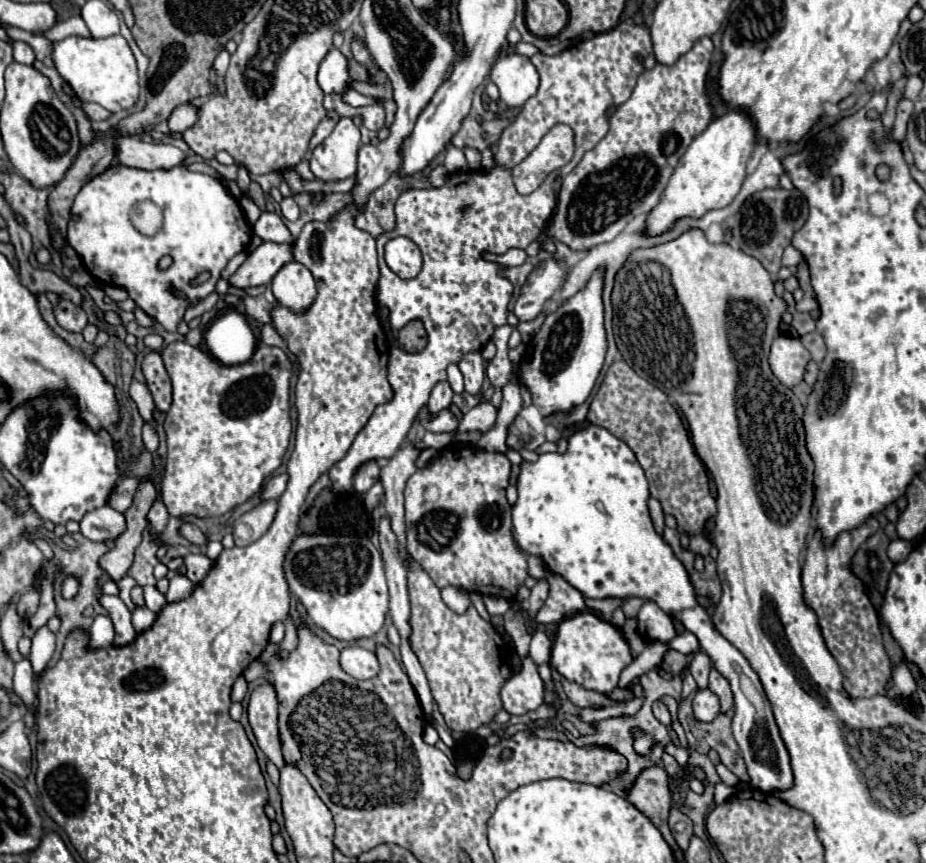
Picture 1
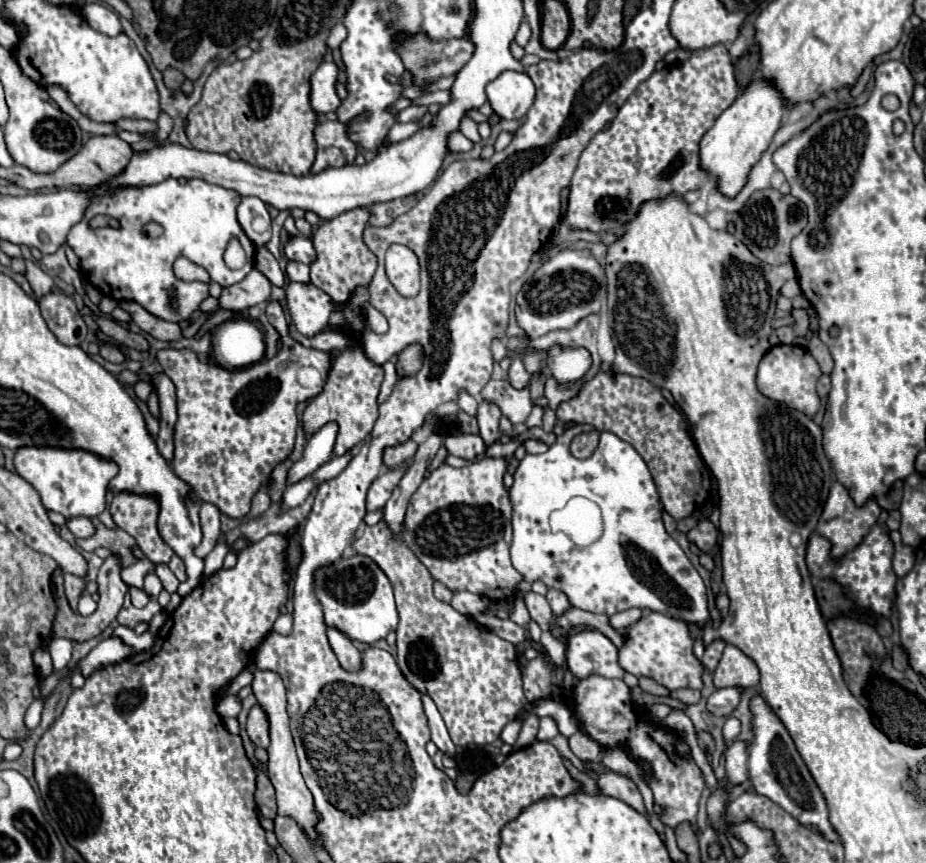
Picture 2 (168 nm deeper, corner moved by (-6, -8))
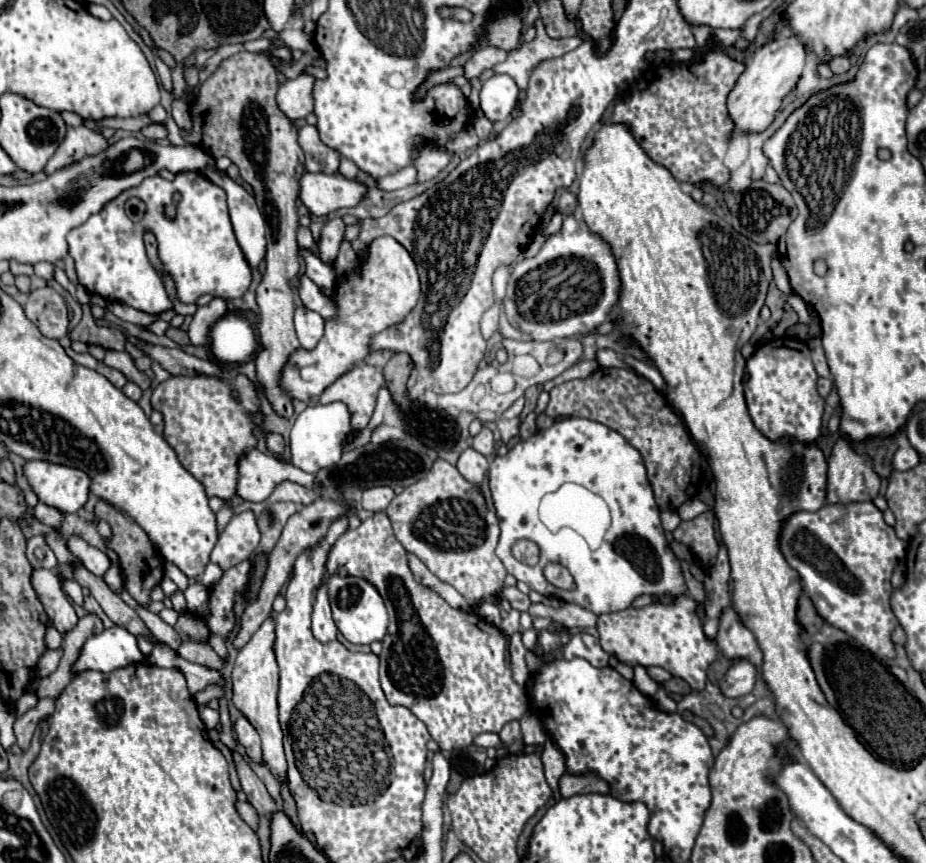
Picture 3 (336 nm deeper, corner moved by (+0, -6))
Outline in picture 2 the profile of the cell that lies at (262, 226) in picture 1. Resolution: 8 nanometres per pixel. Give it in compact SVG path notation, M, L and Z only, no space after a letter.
M301 235L289 237L283 245L283 253L291 261L301 261L301 263L307 263L307 265L315 259L315 249L313 249L311 241L307 237L301 237Z

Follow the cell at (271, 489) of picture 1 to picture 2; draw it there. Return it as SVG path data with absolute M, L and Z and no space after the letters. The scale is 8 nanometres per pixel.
M329 423L323 429L319 429L315 435L311 435L305 443L303 457L289 469L287 485L299 483L303 477L311 475L317 467L327 463L333 457L333 443L335 443L337 425Z

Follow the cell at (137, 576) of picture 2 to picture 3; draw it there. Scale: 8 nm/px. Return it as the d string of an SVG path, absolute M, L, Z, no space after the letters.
M69 535L69 539L67 539L67 549L69 549L71 555L75 555L75 557L83 563L83 567L85 567L87 571L91 571L91 573L97 575L97 577L103 577L105 571L109 569L109 557L107 557L103 551L91 547L91 545L89 545L85 539L81 539L79 535Z

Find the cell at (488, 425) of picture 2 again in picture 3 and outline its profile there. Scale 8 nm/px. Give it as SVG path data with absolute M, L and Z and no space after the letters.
M483 427L483 429L481 429L481 433L473 437L473 445L471 445L471 447L473 447L475 451L479 451L481 455L485 455L485 457L495 455L495 439L493 439L491 429Z

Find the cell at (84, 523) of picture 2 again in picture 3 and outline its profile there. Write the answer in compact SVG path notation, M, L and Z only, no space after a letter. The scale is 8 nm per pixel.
M37 503L37 507L33 509L33 515L37 521L49 525L49 527L59 527L63 521L63 513L55 507L49 507L45 503Z

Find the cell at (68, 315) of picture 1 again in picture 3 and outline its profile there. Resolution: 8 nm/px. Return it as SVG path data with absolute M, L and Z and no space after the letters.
M53 287L31 291L25 313L49 339L61 339L69 331L67 305Z

